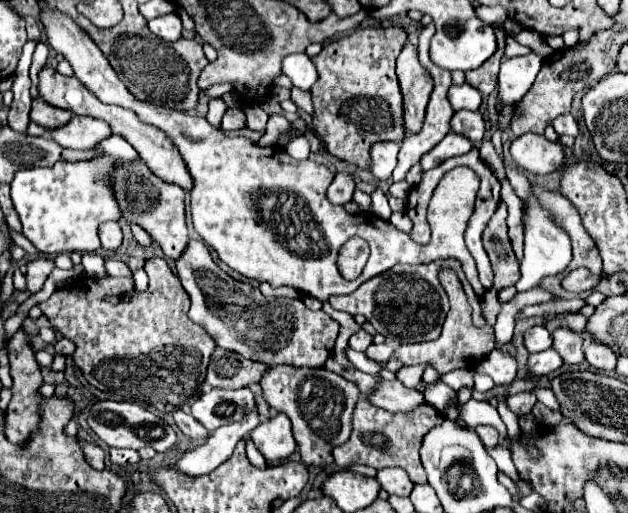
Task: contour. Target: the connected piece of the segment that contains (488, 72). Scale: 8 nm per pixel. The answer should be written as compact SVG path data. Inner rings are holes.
M492 25L492 29L496 35L496 43L498 43L494 57L490 57L490 61L486 61L486 65L480 65L478 69L466 73L466 83L476 87L482 93L482 97L488 97L494 91L496 79L498 79L498 69L500 69L500 59L504 55L504 31L500 31L494 25Z

